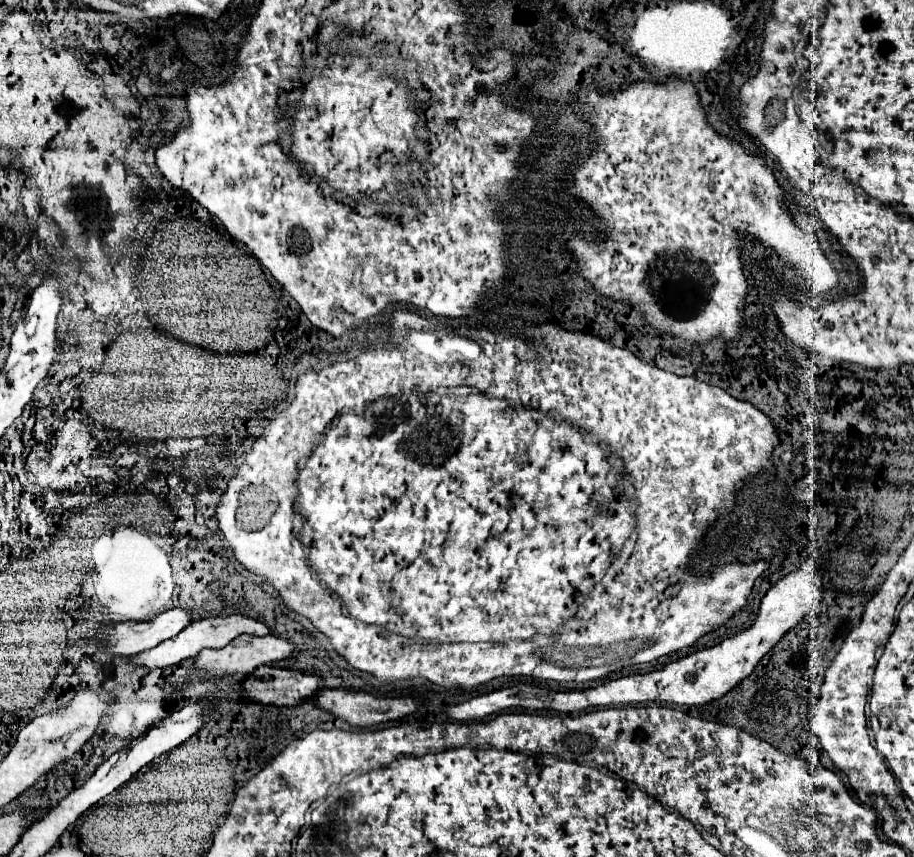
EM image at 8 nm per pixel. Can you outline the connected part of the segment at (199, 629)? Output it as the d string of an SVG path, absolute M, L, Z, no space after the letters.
M227 615L227 617L211 617L211 619L197 619L197 621L191 621L191 625L187 625L183 631L179 631L179 635L171 637L171 639L165 639L163 643L159 643L157 647L149 649L149 651L141 651L139 655L131 655L127 657L129 665L133 667L147 667L149 671L151 669L161 669L161 667L171 667L171 665L177 665L185 659L193 659L199 655L199 651L203 647L225 647L227 643L231 643L237 635L243 635L243 633L249 633L249 635L269 635L271 631L267 629L265 623L261 621L255 621L255 619L249 619L249 617L243 617L243 615Z

